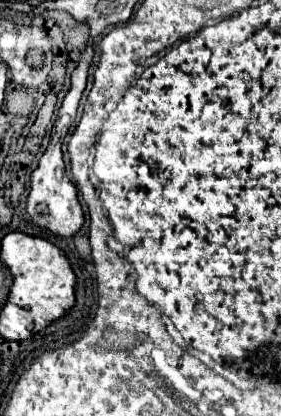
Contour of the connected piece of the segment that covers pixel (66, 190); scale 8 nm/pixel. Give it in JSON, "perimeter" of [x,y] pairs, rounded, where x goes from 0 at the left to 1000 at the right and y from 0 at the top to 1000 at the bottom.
{"perimeter":[[[313,108],[306,123],[285,137],[285,151],[278,151],[270,171],[256,175],[256,209],[235,224],[235,233],[221,243],[221,257],[206,267],[206,286],[199,286],[185,325],[178,325],[178,349],[171,349],[164,368],[149,373],[135,406],[114,416],[114,454],[107,454],[107,469],[100,469],[100,517],[114,522],[114,531],[128,541],[157,546],[157,550],[178,550],[199,565],[221,565],[221,570],[263,565],[299,541],[299,507],[292,507],[292,493],[278,483],[270,445],[235,421],[235,397],[228,397],[228,373],[221,373],[221,339],[228,339],[235,320],[249,315],[249,305],[270,286],[270,262],[278,262],[285,233],[306,214],[313,166],[327,156],[327,137],[335,137],[335,113]]]}

